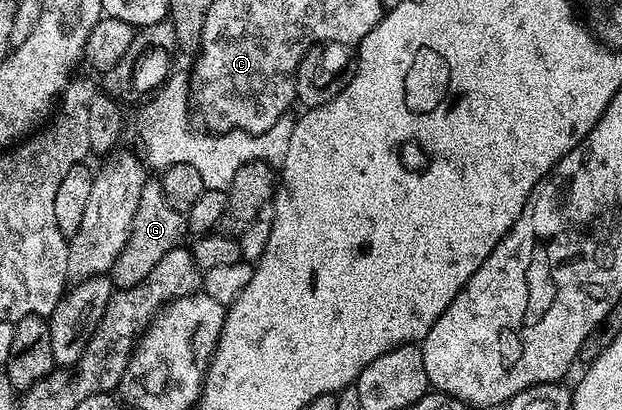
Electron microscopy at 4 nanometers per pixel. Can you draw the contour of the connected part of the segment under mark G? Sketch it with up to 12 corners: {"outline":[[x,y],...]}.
{"outline":[[158,179],[141,187],[137,215],[110,271],[137,287],[188,236]]}

